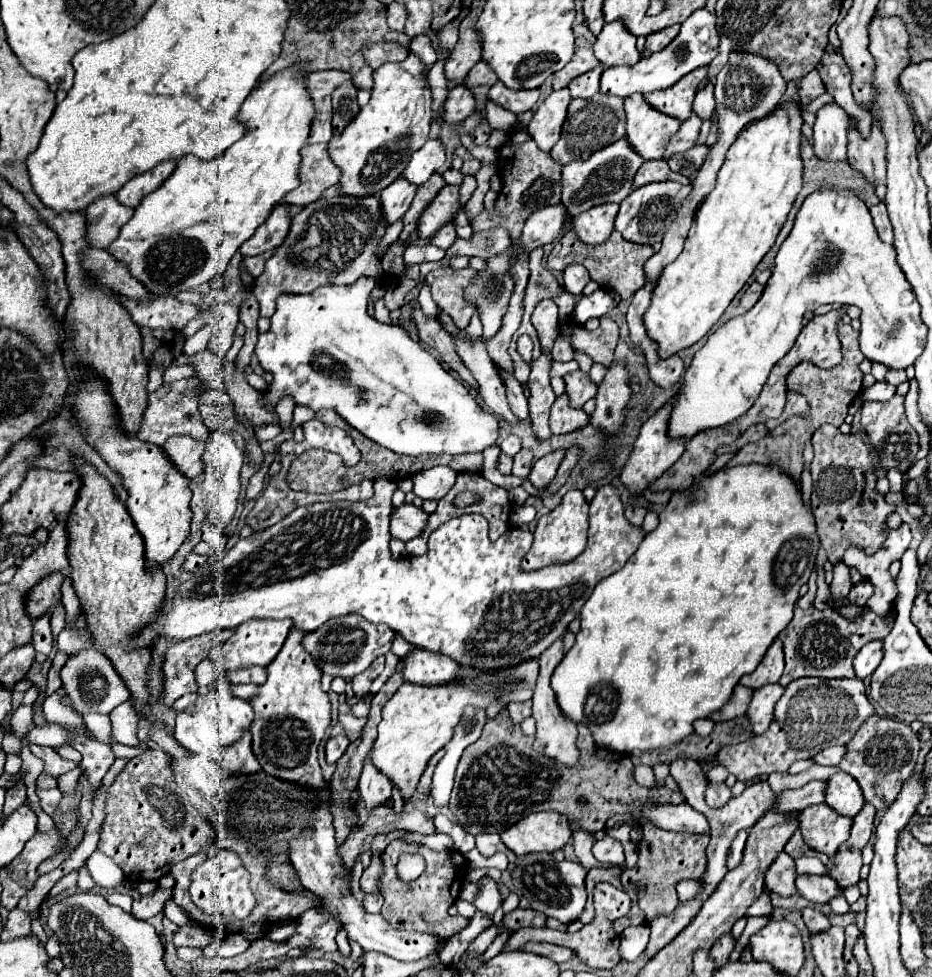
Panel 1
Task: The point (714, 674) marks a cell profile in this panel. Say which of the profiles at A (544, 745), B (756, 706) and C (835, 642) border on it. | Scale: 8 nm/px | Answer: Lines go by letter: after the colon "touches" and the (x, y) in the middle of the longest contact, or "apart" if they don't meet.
A: touches (555, 694)
B: apart
C: touches (788, 623)

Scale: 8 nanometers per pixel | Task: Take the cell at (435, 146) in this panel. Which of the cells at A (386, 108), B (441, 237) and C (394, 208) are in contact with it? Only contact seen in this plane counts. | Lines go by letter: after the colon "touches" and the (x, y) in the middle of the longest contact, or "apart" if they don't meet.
A: touches (410, 156)
B: apart
C: touches (408, 181)

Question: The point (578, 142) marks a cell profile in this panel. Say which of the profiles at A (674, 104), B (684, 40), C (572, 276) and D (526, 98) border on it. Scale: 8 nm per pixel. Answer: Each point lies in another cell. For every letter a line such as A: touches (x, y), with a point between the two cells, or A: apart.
A: apart
B: touches (612, 94)
C: apart
D: apart

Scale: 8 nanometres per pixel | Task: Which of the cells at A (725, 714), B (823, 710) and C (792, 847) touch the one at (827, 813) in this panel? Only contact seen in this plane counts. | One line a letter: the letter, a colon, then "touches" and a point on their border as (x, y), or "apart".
A: apart
B: apart
C: touches (810, 846)

